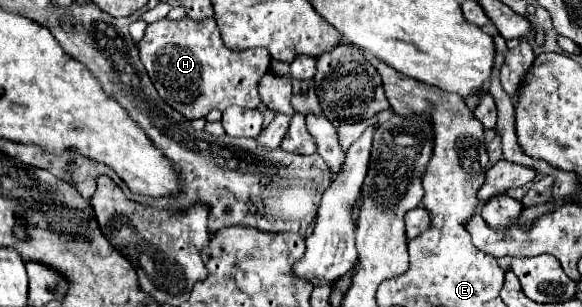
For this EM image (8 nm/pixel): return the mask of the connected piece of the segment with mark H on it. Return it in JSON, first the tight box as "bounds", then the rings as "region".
{"bounds":[139,17,271,121],"region":[[[185,17],[179,21],[161,19],[149,23],[143,39],[139,41],[139,55],[157,93],[189,121],[205,117],[211,109],[225,111],[231,105],[255,109],[261,103],[257,83],[269,69],[271,61],[269,51],[261,47],[239,53],[229,51],[223,45],[219,29],[211,17],[205,21]]]}

